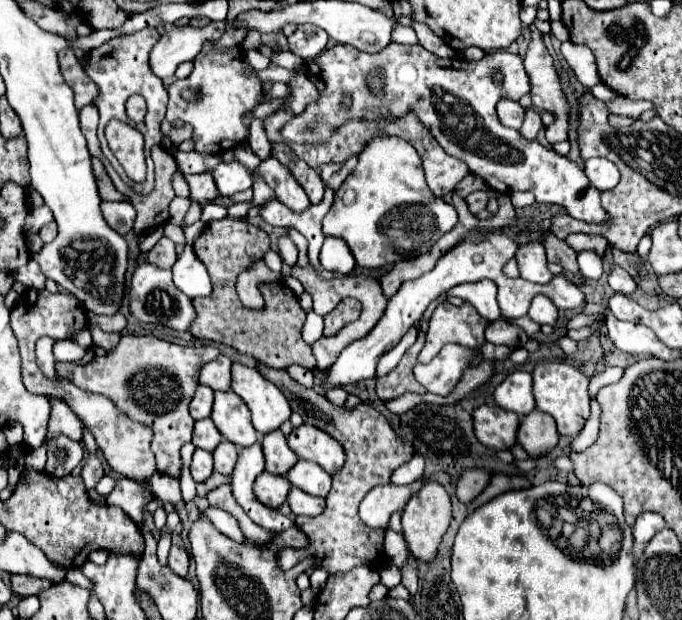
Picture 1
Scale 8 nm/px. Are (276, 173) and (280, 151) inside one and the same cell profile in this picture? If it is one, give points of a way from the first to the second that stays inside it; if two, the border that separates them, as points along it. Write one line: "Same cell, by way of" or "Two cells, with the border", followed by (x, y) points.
Two cells, with the border (271, 156), (278, 159), (289, 169), (293, 177), (299, 182), (299, 185), (305, 190), (312, 205)

